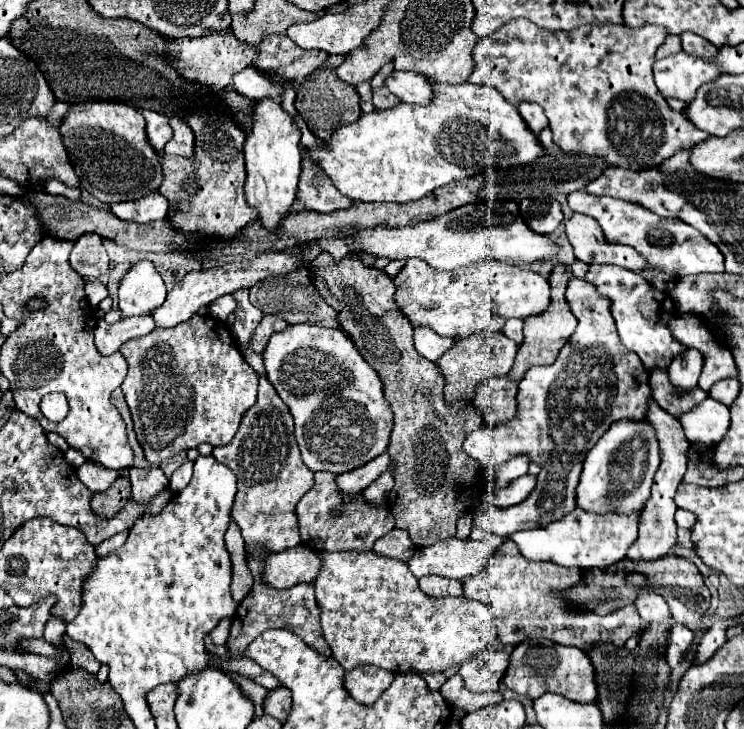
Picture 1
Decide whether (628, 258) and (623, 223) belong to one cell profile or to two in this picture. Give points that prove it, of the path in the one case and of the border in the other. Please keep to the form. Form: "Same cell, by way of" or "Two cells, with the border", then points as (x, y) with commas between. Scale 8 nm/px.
Two cells, with the border (585, 214), (598, 221), (599, 227), (602, 227), (603, 235), (609, 245), (632, 247), (652, 268), (655, 268), (655, 271), (663, 272), (664, 275)

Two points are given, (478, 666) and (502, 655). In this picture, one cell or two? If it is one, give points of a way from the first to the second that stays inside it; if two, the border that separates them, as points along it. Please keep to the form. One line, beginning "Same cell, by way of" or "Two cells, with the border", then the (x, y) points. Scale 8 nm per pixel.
Same cell, by way of (480, 657)

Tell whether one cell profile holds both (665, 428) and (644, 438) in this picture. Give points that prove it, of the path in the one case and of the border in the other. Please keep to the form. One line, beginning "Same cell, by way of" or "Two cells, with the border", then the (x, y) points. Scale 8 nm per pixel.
Two cells, with the border (639, 513), (650, 499), (654, 476), (661, 462), (660, 447), (655, 430), (644, 419)

